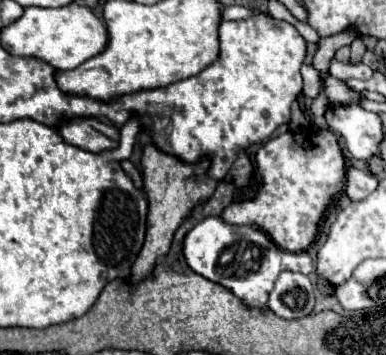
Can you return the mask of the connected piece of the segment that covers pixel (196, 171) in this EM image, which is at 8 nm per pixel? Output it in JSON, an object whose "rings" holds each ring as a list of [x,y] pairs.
{"rings":[[[155,144],[145,146],[141,166],[143,166],[143,192],[149,202],[149,216],[147,216],[147,238],[145,238],[143,250],[139,252],[139,258],[133,264],[133,270],[129,276],[131,282],[139,282],[139,278],[145,278],[155,268],[159,258],[169,252],[169,246],[181,222],[189,218],[191,210],[201,200],[211,198],[211,194],[219,184],[219,180],[207,176],[211,166],[209,158],[201,158],[195,164],[187,164],[177,156],[161,152]]]}

